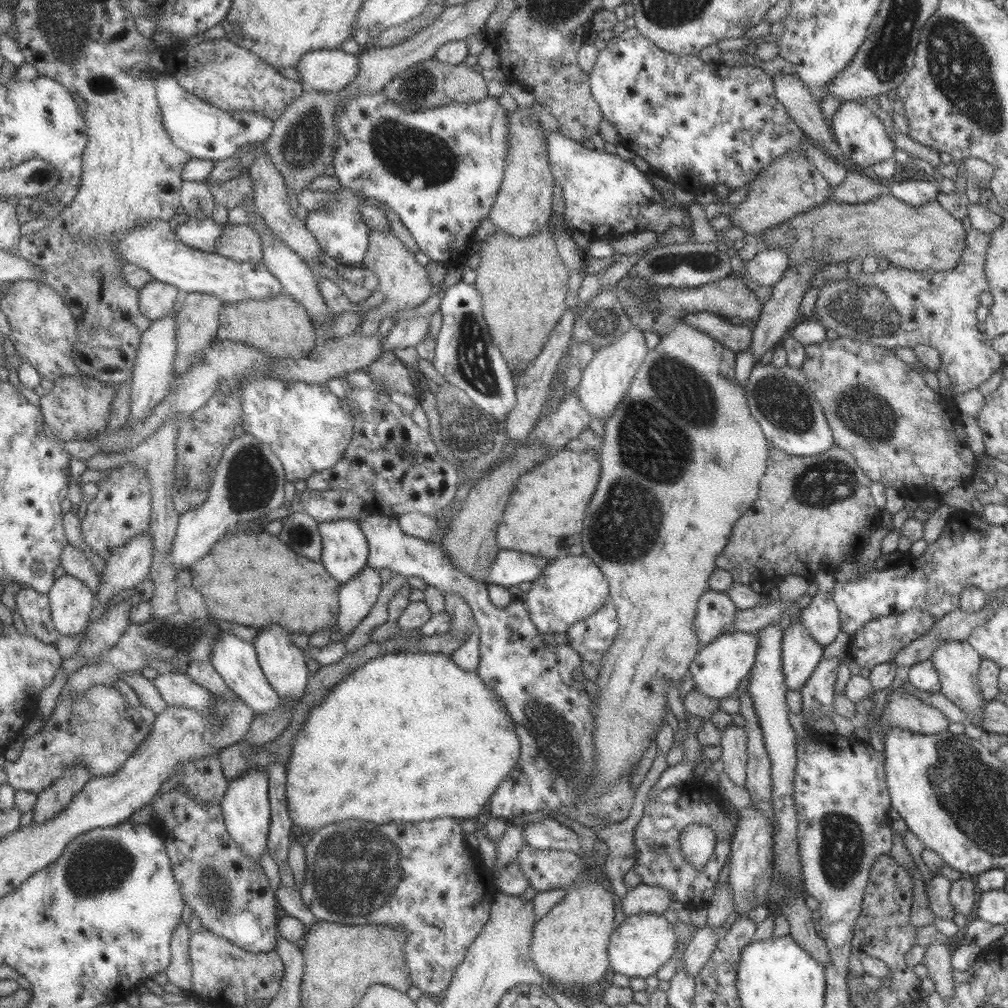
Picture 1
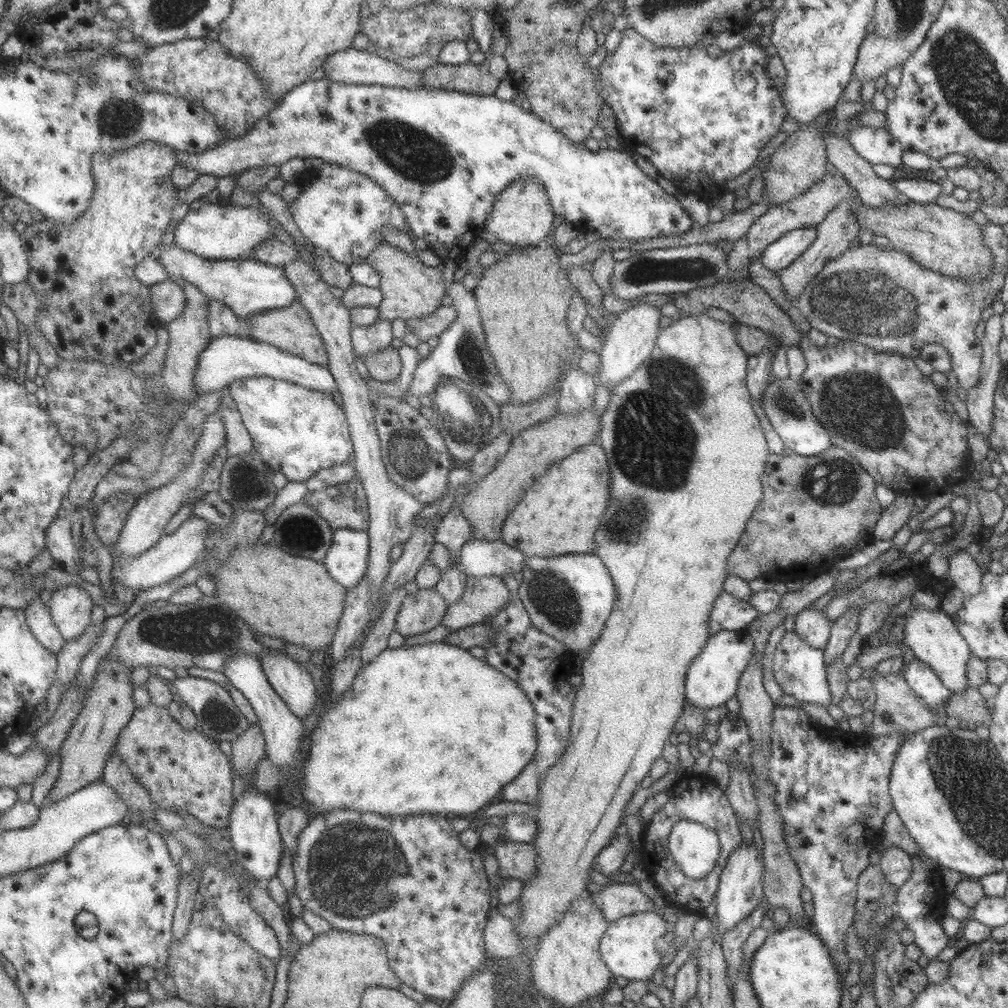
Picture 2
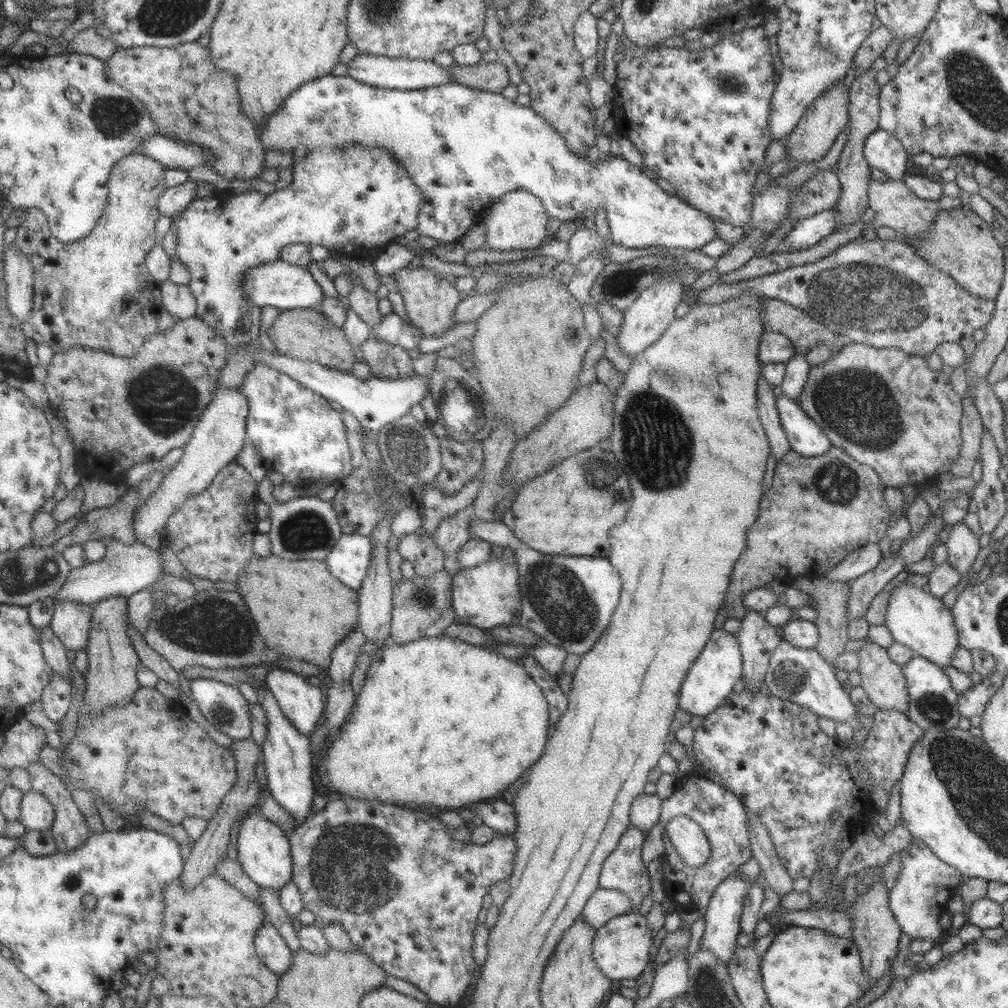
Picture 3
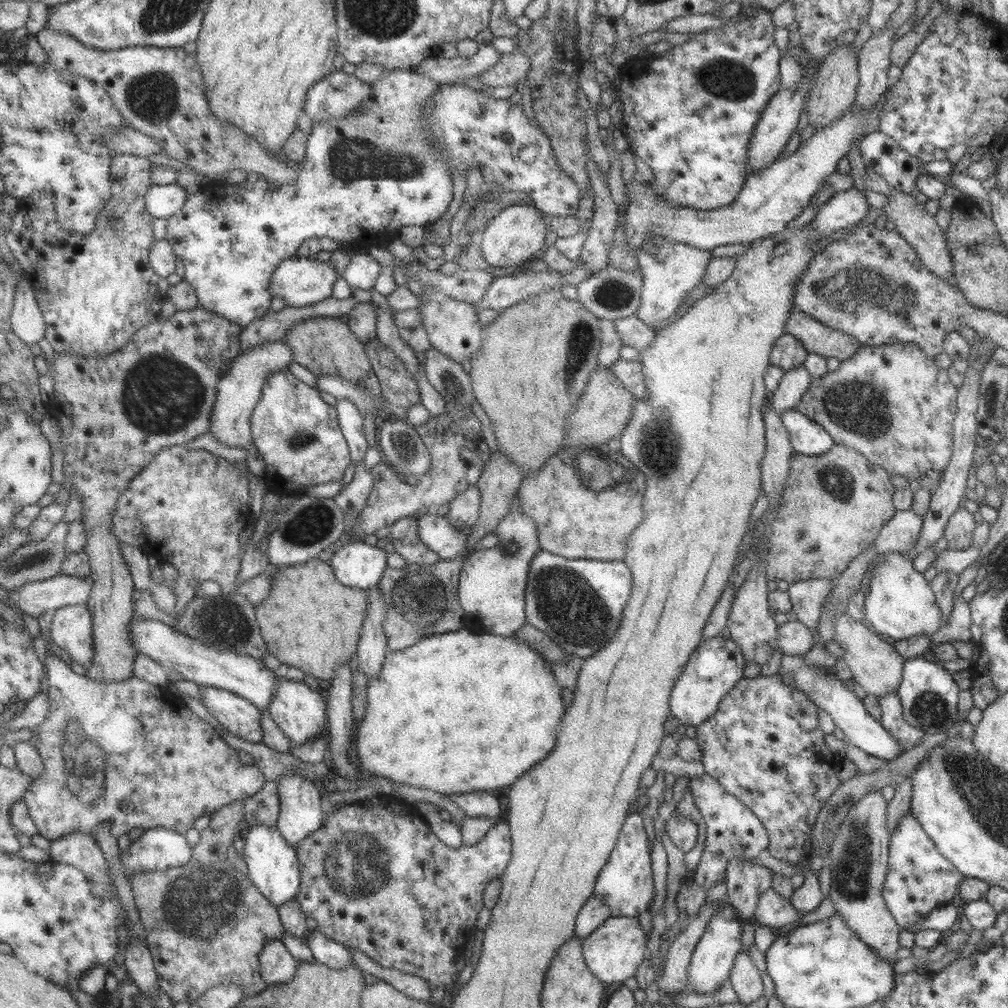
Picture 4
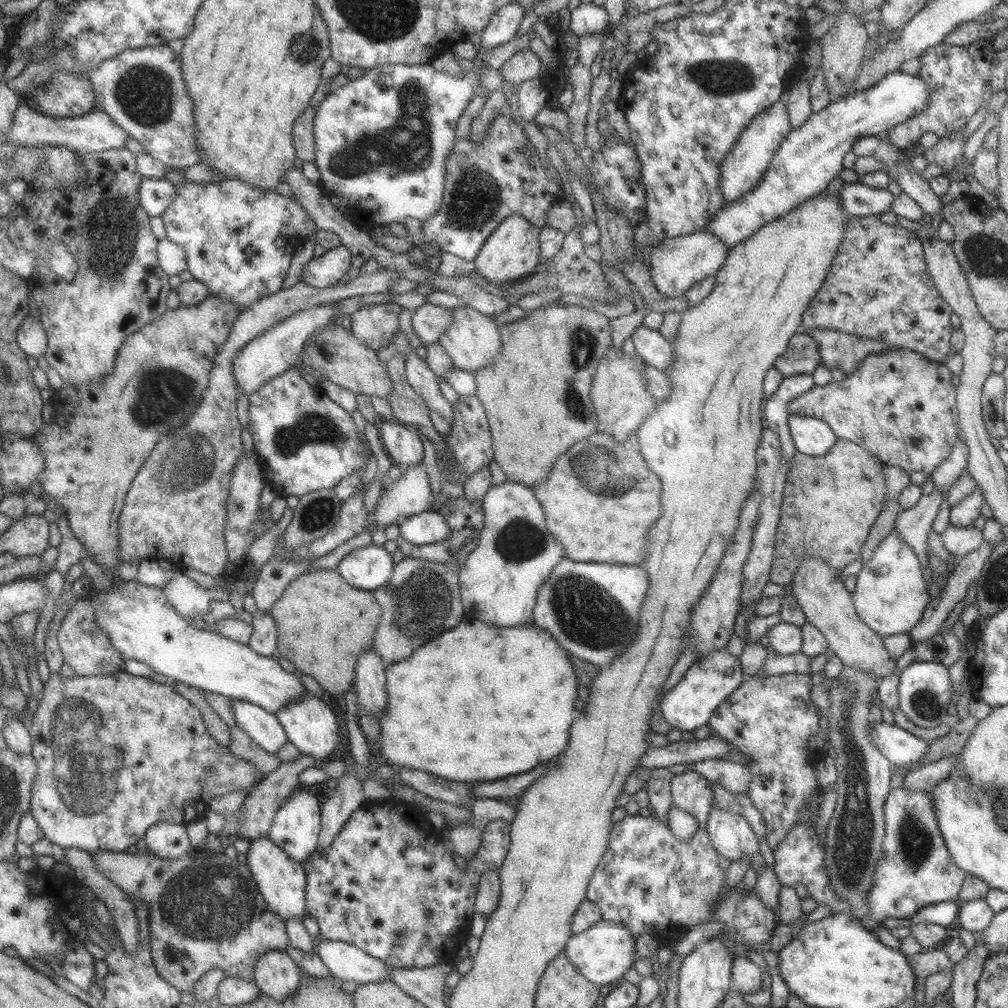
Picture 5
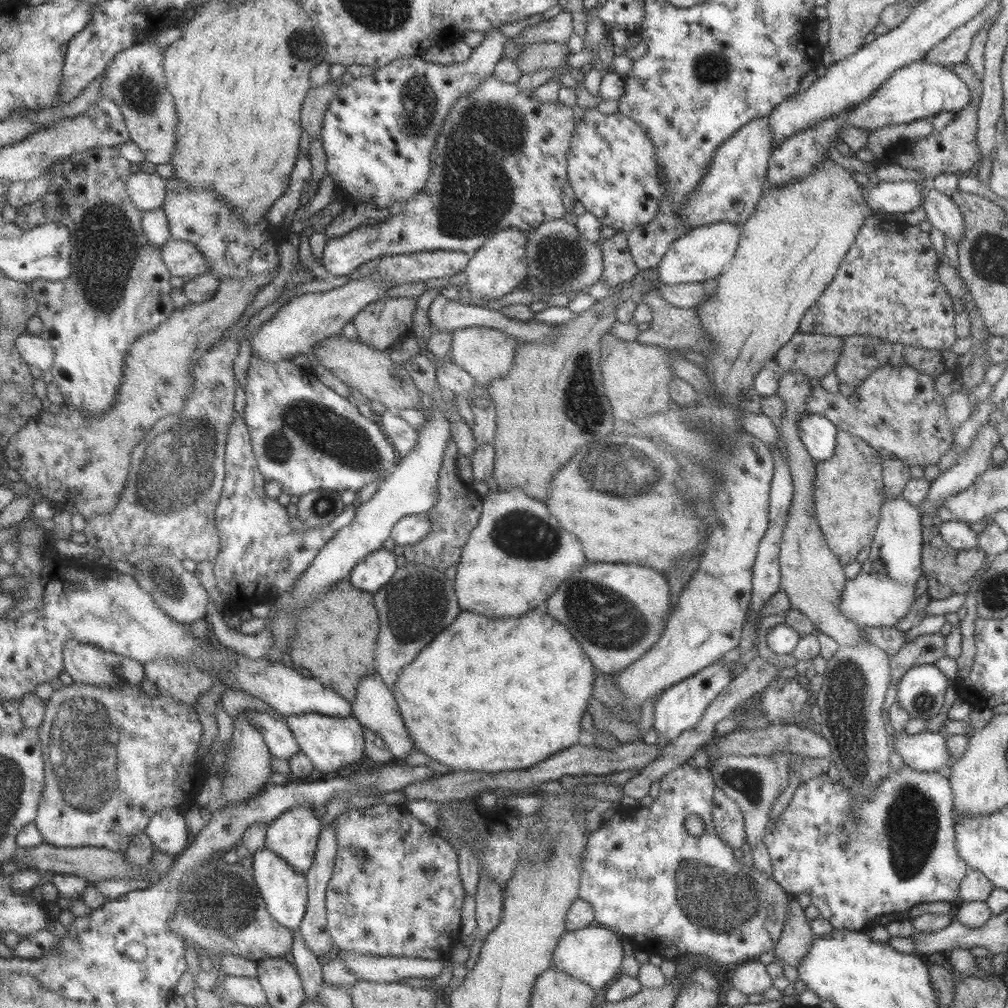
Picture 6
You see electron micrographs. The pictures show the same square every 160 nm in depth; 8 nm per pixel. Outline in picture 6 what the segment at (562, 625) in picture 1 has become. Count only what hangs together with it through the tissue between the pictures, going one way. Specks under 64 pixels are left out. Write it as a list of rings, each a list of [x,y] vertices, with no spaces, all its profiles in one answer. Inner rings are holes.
[[[587,563],[559,583],[543,602],[542,609],[547,616],[567,627],[595,669],[613,676],[645,654],[660,638],[669,608],[666,581],[663,574],[650,567]]]

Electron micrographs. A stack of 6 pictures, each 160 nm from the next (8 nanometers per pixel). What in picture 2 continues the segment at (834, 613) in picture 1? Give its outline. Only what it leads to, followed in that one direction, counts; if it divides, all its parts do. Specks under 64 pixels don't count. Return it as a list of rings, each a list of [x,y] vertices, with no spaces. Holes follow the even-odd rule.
[[[803,609],[795,614],[794,633],[820,651],[827,645],[832,622],[821,609]]]

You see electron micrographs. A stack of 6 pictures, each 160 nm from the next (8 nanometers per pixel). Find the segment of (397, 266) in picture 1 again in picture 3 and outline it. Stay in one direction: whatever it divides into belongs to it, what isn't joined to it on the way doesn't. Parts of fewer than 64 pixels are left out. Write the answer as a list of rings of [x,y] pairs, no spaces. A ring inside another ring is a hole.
[[[416,263],[401,267],[393,272],[392,277],[394,278],[394,286],[403,300],[407,318],[422,331],[423,336],[439,336],[439,334],[453,327],[456,322],[452,320],[452,313],[455,312],[455,308],[457,308],[461,299],[460,292],[453,286],[448,277],[442,276],[436,271],[425,269]]]

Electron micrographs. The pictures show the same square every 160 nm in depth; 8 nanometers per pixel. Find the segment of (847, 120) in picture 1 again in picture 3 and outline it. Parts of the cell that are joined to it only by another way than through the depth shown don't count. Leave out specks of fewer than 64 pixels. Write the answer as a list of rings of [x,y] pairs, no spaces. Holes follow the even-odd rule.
[[[874,130],[863,141],[862,154],[870,168],[887,174],[888,179],[905,178],[907,154],[902,144],[887,131]]]

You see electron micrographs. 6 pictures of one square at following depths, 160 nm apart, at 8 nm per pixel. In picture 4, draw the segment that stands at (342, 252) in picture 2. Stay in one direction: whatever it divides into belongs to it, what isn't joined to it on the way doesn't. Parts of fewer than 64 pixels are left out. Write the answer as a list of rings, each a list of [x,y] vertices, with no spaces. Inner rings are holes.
[[[403,68],[403,69],[391,69],[391,70],[389,70],[389,73],[385,73],[385,75],[383,75],[383,78],[382,78],[382,79],[381,79],[381,81],[377,81],[377,83],[373,83],[373,99],[371,99],[371,101],[367,101],[367,103],[365,103],[365,105],[363,105],[363,109],[359,109],[359,111],[356,111],[356,112],[355,112],[355,113],[354,113],[354,114],[352,114],[352,115],[351,115],[351,116],[347,116],[347,117],[345,117],[345,118],[334,118],[334,120],[320,120],[320,122],[315,122],[315,125],[314,125],[314,126],[313,126],[313,129],[312,129],[312,132],[311,132],[311,133],[310,133],[310,134],[309,134],[309,138],[308,138],[308,141],[307,141],[307,144],[308,144],[308,147],[307,147],[307,159],[306,159],[306,160],[305,160],[305,162],[303,162],[303,163],[302,163],[302,164],[301,164],[301,168],[299,168],[299,170],[298,170],[298,172],[299,172],[299,178],[297,178],[297,180],[296,180],[296,183],[295,183],[295,184],[292,184],[292,185],[280,185],[280,186],[279,186],[279,187],[278,187],[278,189],[276,189],[276,190],[274,190],[274,191],[269,191],[269,190],[268,190],[268,189],[267,189],[267,182],[268,182],[268,181],[269,181],[269,180],[267,180],[267,179],[264,179],[264,178],[263,178],[263,177],[262,177],[262,176],[261,176],[261,177],[255,177],[255,178],[254,178],[254,179],[253,179],[253,180],[247,180],[247,181],[245,181],[245,182],[242,182],[242,183],[241,183],[241,184],[229,184],[229,185],[227,185],[227,184],[224,184],[224,183],[223,183],[223,184],[221,184],[221,183],[209,183],[209,184],[208,184],[208,185],[207,185],[207,186],[206,186],[206,187],[205,187],[205,188],[203,188],[203,189],[202,189],[202,190],[200,190],[200,191],[199,191],[199,193],[191,193],[191,194],[190,194],[190,195],[189,195],[189,198],[188,198],[188,199],[187,199],[187,202],[186,202],[186,203],[185,203],[185,206],[184,206],[184,207],[183,207],[183,208],[182,208],[182,209],[181,209],[181,210],[180,210],[180,211],[179,211],[179,212],[178,212],[178,213],[177,213],[177,214],[174,214],[174,215],[173,215],[173,216],[170,216],[170,217],[169,217],[169,218],[168,218],[168,235],[167,235],[167,238],[166,238],[166,239],[167,239],[167,240],[168,240],[168,241],[169,241],[169,242],[170,242],[170,243],[171,243],[171,244],[172,244],[172,245],[173,245],[173,248],[174,248],[174,251],[175,251],[175,252],[176,252],[176,254],[177,254],[177,255],[178,255],[178,256],[179,256],[179,258],[181,258],[181,259],[182,259],[182,260],[183,260],[183,264],[184,264],[184,268],[185,268],[185,274],[184,274],[184,280],[186,280],[186,281],[187,281],[187,282],[190,282],[190,283],[191,283],[191,286],[194,286],[194,287],[195,287],[195,288],[196,288],[196,290],[197,290],[197,293],[198,293],[198,297],[199,297],[199,307],[200,307],[200,308],[203,308],[203,309],[205,309],[205,310],[207,310],[207,311],[213,311],[213,312],[215,312],[215,313],[217,313],[217,314],[221,314],[221,315],[223,315],[223,316],[224,316],[224,317],[225,317],[225,318],[228,318],[228,319],[230,319],[230,321],[231,321],[231,322],[235,322],[235,323],[237,323],[237,324],[239,324],[239,325],[241,325],[241,326],[242,326],[242,327],[243,327],[243,328],[244,328],[244,327],[246,327],[246,326],[249,326],[249,325],[250,325],[250,324],[251,324],[251,323],[252,323],[252,322],[253,322],[253,321],[257,321],[257,320],[258,320],[258,318],[261,318],[261,317],[262,317],[262,316],[265,316],[265,315],[266,315],[266,314],[267,314],[267,313],[270,313],[270,312],[271,312],[271,311],[270,311],[270,310],[269,310],[269,306],[271,306],[271,300],[273,300],[273,297],[274,297],[274,294],[272,294],[272,292],[271,292],[271,291],[270,291],[270,290],[269,290],[269,289],[268,289],[268,286],[269,286],[269,283],[270,283],[270,282],[271,282],[271,279],[272,279],[272,274],[273,274],[273,273],[274,273],[274,272],[275,272],[275,270],[277,270],[277,269],[278,269],[278,266],[279,266],[279,265],[280,265],[280,264],[281,264],[281,262],[283,262],[283,261],[285,261],[285,260],[286,260],[286,259],[288,259],[288,258],[295,258],[295,257],[296,257],[296,256],[297,256],[297,252],[298,252],[298,248],[299,248],[299,247],[300,247],[300,246],[301,246],[301,245],[302,245],[302,244],[303,244],[303,243],[304,243],[304,242],[305,242],[305,241],[309,241],[309,240],[310,240],[310,239],[311,239],[311,238],[331,238],[331,239],[333,239],[333,240],[336,240],[336,241],[337,241],[337,242],[341,242],[341,243],[343,243],[343,246],[345,246],[345,247],[346,247],[346,245],[348,245],[348,244],[350,244],[350,243],[352,243],[352,242],[361,242],[361,240],[365,240],[365,236],[367,236],[367,238],[385,238],[385,236],[387,236],[387,234],[389,234],[389,232],[395,232],[395,231],[398,231],[398,230],[399,230],[399,228],[401,228],[401,226],[429,226],[429,225],[431,225],[431,223],[433,223],[433,222],[437,222],[437,220],[439,220],[439,218],[440,218],[440,217],[441,217],[441,216],[442,216],[442,215],[443,215],[443,213],[444,213],[444,212],[445,212],[445,211],[446,211],[446,210],[447,210],[447,205],[448,205],[448,204],[449,204],[449,202],[451,202],[451,178],[450,178],[450,177],[449,177],[449,175],[447,175],[447,163],[443,163],[443,160],[445,160],[445,153],[444,153],[444,152],[442,152],[442,150],[440,150],[440,148],[438,148],[438,146],[434,146],[434,142],[432,142],[432,140],[430,140],[430,134],[429,134],[429,139],[427,139],[427,134],[428,134],[428,132],[426,132],[426,117],[425,117],[425,115],[423,115],[423,111],[424,111],[424,109],[425,109],[425,108],[426,108],[426,106],[427,106],[427,105],[428,105],[428,102],[429,102],[429,103],[430,103],[430,102],[431,102],[431,98],[433,98],[433,97],[434,97],[434,94],[435,94],[435,93],[437,93],[437,92],[438,92],[438,90],[439,90],[439,86],[438,86],[438,84],[435,84],[435,83],[433,83],[433,81],[431,81],[431,80],[430,80],[430,79],[429,79],[429,78],[423,78],[423,76],[421,76],[421,75],[419,75],[419,72],[417,72],[417,71],[409,71],[409,70],[407,70],[407,69],[405,69],[405,68]]]

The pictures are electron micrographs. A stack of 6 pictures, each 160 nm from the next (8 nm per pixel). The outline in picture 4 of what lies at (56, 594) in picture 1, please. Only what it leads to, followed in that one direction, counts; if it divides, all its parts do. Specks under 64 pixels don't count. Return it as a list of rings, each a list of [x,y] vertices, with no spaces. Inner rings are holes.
[[[88,605],[66,606],[53,612],[50,626],[53,642],[85,669],[91,667],[95,651],[94,614]]]

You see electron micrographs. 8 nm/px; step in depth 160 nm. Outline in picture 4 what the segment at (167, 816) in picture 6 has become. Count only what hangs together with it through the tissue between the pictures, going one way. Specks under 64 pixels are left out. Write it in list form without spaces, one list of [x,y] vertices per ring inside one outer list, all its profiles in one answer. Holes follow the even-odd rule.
[[[163,827],[144,830],[135,842],[122,843],[120,850],[128,881],[131,873],[139,873],[139,870],[155,872],[185,866],[194,853],[185,834]]]

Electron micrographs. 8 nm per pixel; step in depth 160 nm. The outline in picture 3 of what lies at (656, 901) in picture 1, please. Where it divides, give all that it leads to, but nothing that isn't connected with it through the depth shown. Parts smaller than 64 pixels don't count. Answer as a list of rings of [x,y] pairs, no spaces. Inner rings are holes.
[[[597,887],[586,900],[581,916],[597,930],[614,916],[629,913],[632,910],[630,902],[631,899],[624,892]]]

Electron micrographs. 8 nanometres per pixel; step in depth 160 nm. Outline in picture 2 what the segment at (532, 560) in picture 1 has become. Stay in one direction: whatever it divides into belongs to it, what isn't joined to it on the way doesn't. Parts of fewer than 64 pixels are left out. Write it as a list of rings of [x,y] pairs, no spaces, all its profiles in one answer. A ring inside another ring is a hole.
[[[469,540],[458,554],[466,577],[499,577],[521,572],[527,557],[502,541]]]

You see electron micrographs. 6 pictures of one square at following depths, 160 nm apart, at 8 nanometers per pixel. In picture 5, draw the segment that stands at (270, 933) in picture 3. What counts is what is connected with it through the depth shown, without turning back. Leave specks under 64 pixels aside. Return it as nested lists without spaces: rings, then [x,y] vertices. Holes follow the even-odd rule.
[[[275,949],[259,957],[254,980],[263,993],[283,1001],[302,989],[303,973],[286,951]]]

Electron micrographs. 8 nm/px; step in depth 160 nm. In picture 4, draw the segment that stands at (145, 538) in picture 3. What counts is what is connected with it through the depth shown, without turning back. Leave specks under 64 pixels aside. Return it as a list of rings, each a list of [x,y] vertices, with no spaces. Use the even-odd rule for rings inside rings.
[[[285,339],[240,353],[232,364],[230,372],[218,384],[218,400],[210,422],[210,432],[216,440],[231,448],[247,449],[248,444],[254,440],[251,421],[256,406],[262,400],[264,386],[271,374],[287,371],[293,361],[294,351]]]

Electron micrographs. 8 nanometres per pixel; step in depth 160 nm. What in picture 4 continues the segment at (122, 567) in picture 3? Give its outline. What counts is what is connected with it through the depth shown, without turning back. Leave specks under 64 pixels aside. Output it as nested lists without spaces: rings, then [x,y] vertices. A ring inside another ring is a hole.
[[[91,573],[86,578],[61,574],[29,583],[19,590],[12,590],[8,595],[10,603],[22,612],[37,618],[66,606],[87,605],[94,588],[95,580]]]

